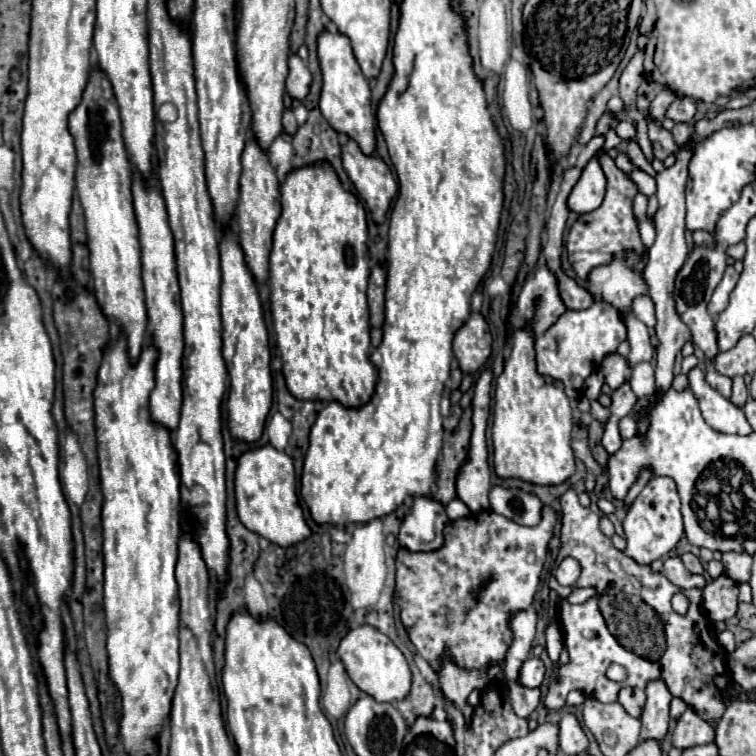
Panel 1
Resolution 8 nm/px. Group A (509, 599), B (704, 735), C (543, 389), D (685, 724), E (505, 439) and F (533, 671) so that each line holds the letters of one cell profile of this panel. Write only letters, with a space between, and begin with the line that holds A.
A
B D
C E
F

